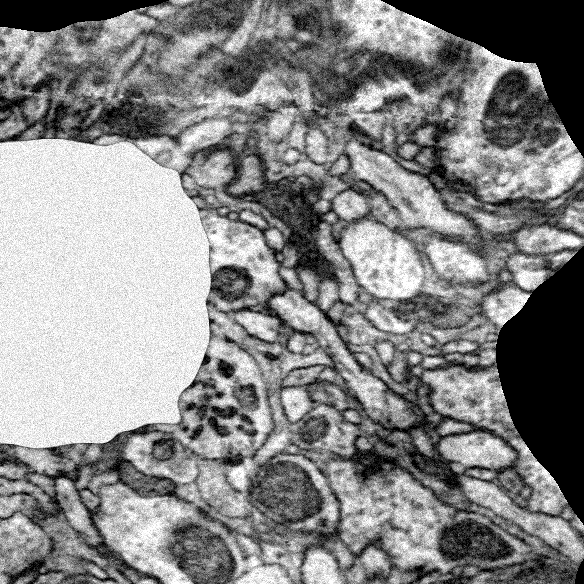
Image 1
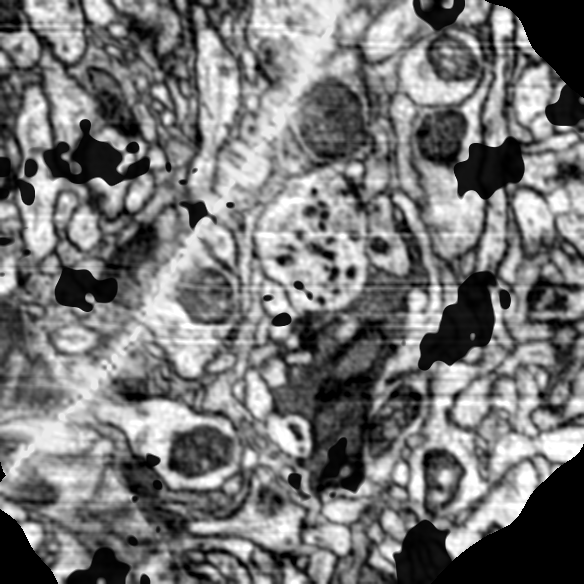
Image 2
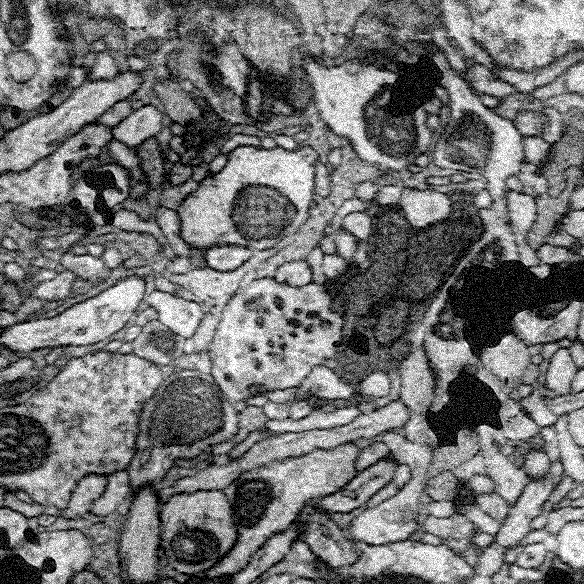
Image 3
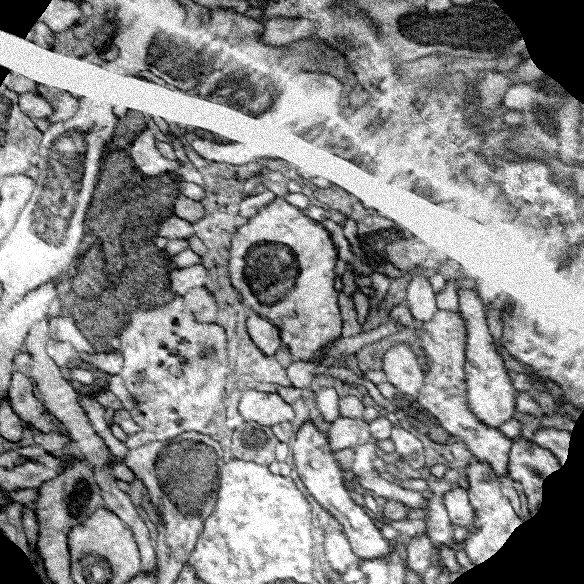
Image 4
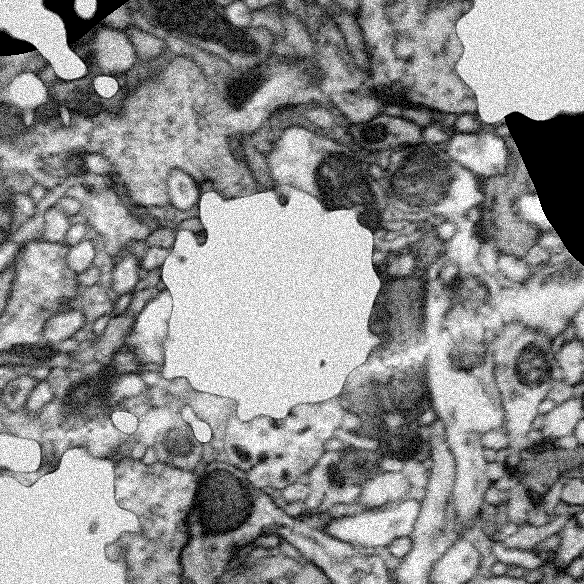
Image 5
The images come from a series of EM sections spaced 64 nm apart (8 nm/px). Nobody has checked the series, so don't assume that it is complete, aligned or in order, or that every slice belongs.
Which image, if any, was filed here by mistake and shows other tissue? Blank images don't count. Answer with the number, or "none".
none

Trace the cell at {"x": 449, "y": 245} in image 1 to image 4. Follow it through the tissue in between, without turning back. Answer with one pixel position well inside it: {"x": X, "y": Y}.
{"x": 443, "y": 394}

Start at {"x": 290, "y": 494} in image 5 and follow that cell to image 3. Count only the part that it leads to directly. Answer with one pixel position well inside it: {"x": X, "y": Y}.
{"x": 276, "y": 412}

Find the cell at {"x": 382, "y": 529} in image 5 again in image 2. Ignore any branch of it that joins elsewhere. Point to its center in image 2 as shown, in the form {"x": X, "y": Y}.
{"x": 468, "y": 262}

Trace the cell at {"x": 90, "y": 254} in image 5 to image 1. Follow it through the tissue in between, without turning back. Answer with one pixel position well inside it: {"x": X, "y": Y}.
{"x": 348, "y": 204}

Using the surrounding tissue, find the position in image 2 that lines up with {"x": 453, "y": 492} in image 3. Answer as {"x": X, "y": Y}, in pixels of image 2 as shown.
{"x": 548, "y": 299}

